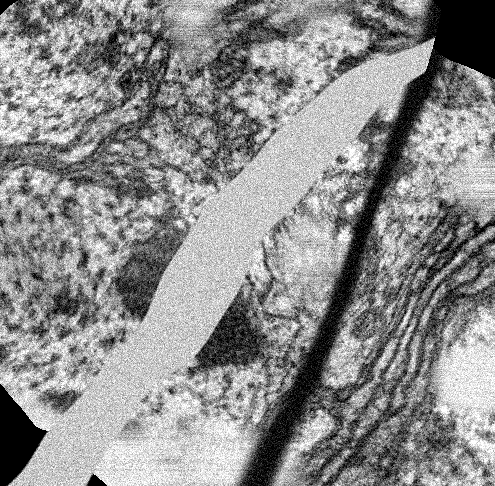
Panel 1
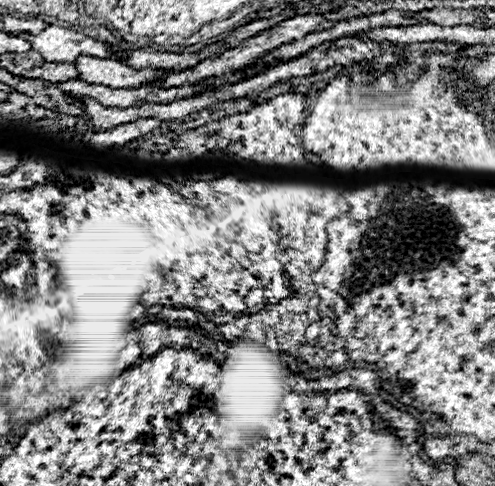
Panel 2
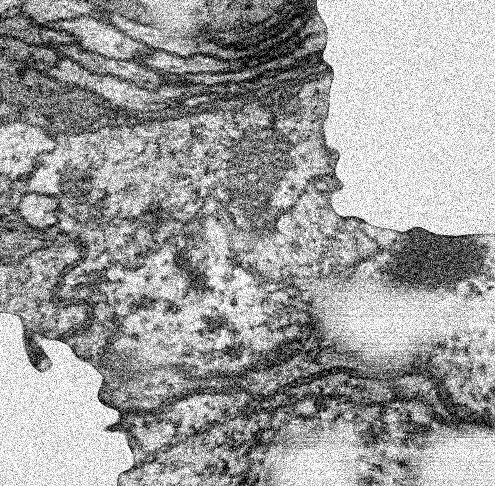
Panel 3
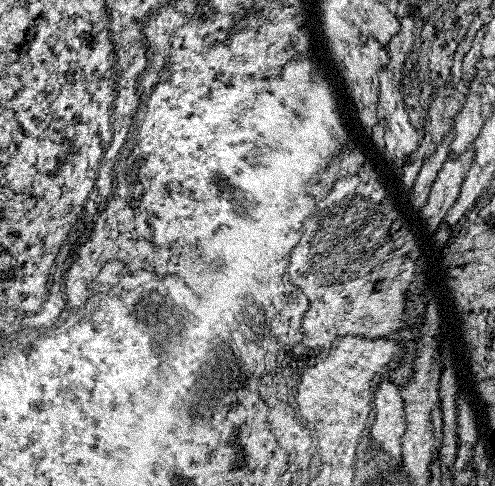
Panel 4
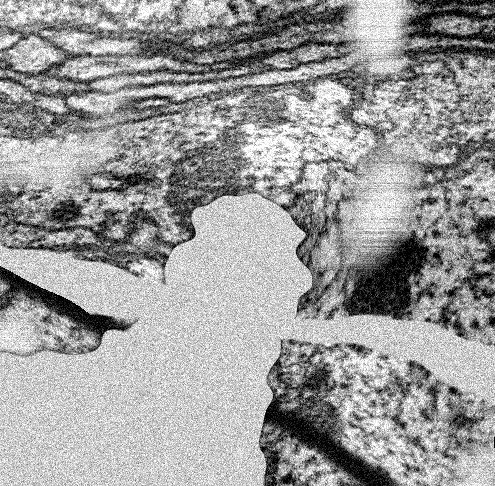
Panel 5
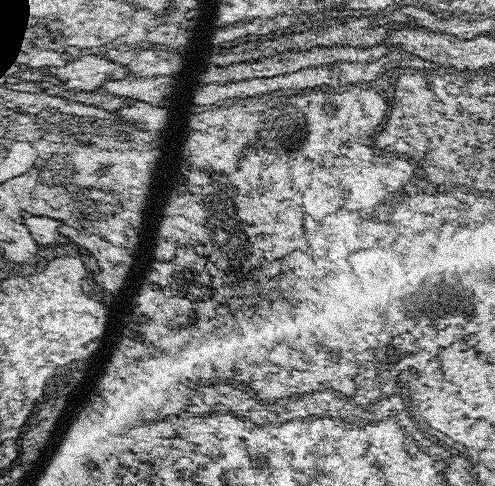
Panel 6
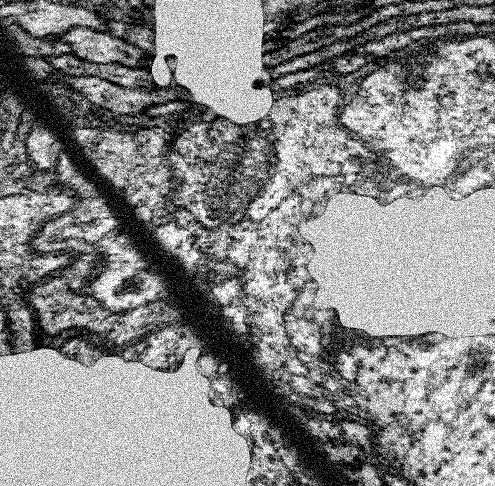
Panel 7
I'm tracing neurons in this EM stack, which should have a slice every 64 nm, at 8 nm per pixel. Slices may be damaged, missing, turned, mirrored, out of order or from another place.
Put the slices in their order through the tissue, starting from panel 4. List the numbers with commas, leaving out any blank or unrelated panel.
4, 2, 7, 3, 1, 5, 6

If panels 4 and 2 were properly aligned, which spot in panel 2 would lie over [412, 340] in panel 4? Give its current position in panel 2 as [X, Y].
[305, 82]

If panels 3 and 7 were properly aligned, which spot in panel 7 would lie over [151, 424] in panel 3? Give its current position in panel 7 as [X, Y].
[141, 352]

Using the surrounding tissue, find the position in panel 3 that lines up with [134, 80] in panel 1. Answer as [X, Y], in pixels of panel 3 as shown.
[315, 399]

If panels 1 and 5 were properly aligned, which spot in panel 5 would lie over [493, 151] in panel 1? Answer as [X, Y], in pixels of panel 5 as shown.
[39, 134]

